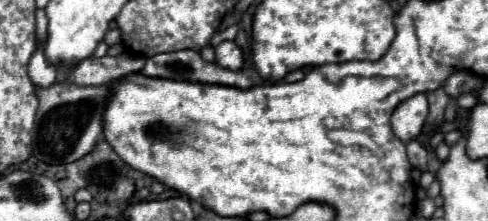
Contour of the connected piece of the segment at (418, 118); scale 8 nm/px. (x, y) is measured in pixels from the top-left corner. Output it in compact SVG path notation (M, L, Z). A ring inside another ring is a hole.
M424 93L414 95L396 107L392 115L392 131L402 143L408 143L422 133L426 117L428 117L426 95Z

